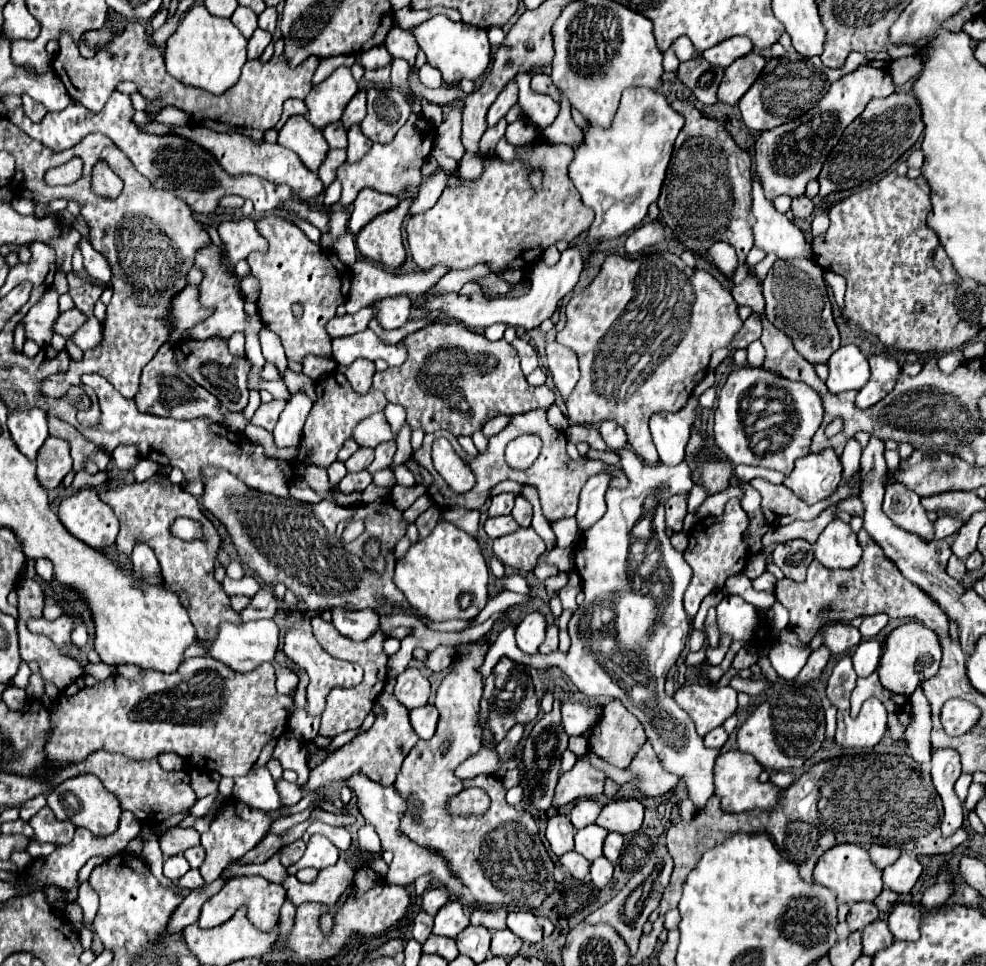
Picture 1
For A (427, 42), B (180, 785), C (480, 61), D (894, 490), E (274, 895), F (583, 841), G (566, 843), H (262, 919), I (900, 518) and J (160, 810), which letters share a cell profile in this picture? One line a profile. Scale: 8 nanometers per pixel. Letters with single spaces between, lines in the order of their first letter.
A C
B J
D I
E H
F
G

